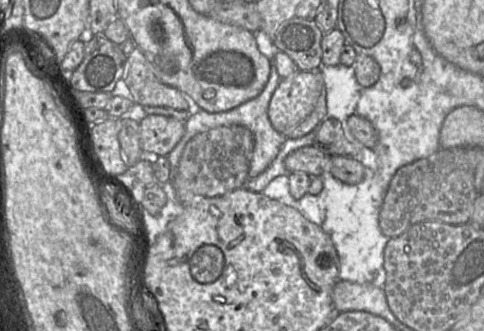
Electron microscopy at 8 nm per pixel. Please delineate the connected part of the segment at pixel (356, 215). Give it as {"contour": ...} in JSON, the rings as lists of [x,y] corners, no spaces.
{"contour":[[[367,146],[361,147],[358,154],[359,160],[365,167],[363,180],[356,185],[349,185],[335,178],[330,172],[324,172],[321,176],[323,189],[318,195],[311,195],[308,192],[300,199],[295,199],[289,190],[288,174],[274,178],[262,191],[266,196],[281,203],[297,209],[307,220],[321,227],[330,235],[336,248],[339,258],[339,280],[347,280],[354,283],[371,283],[373,286],[385,288],[386,273],[383,268],[384,249],[390,238],[385,236],[379,226],[379,212],[383,203],[386,190],[380,184],[380,174],[376,152]]]}

